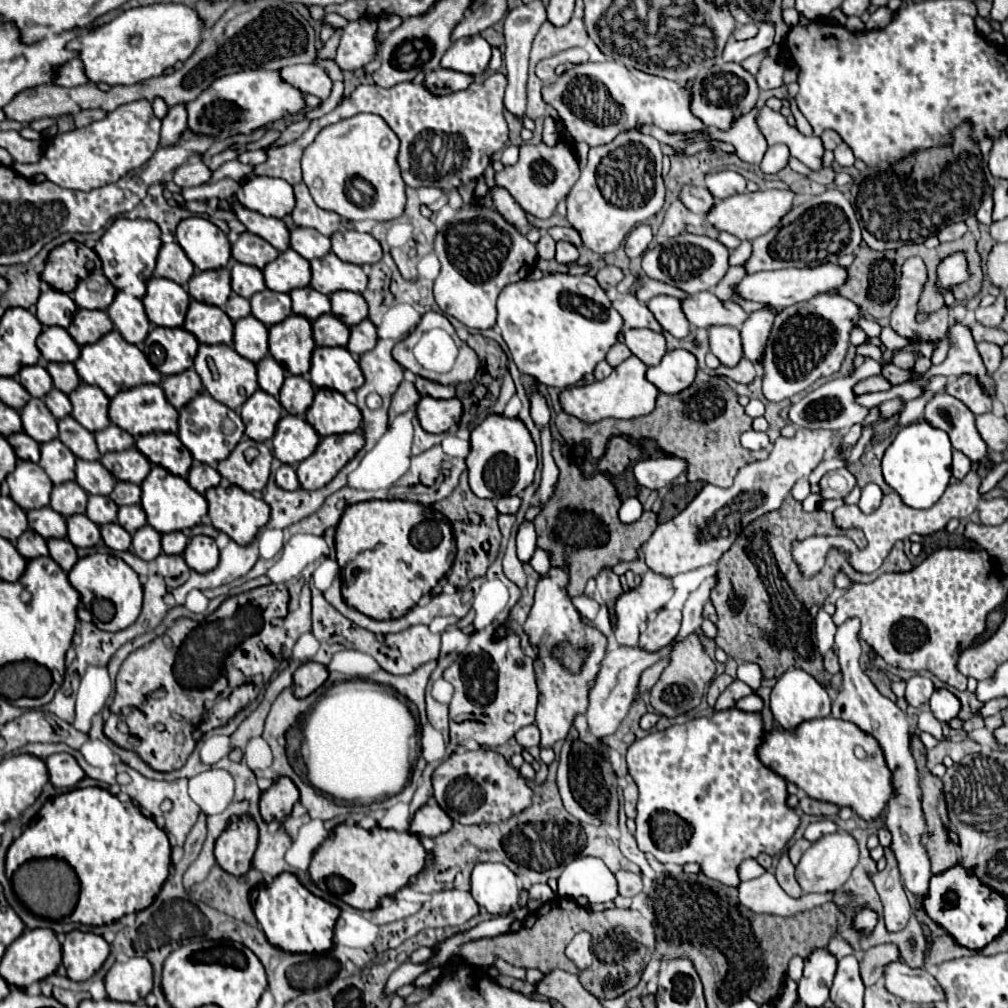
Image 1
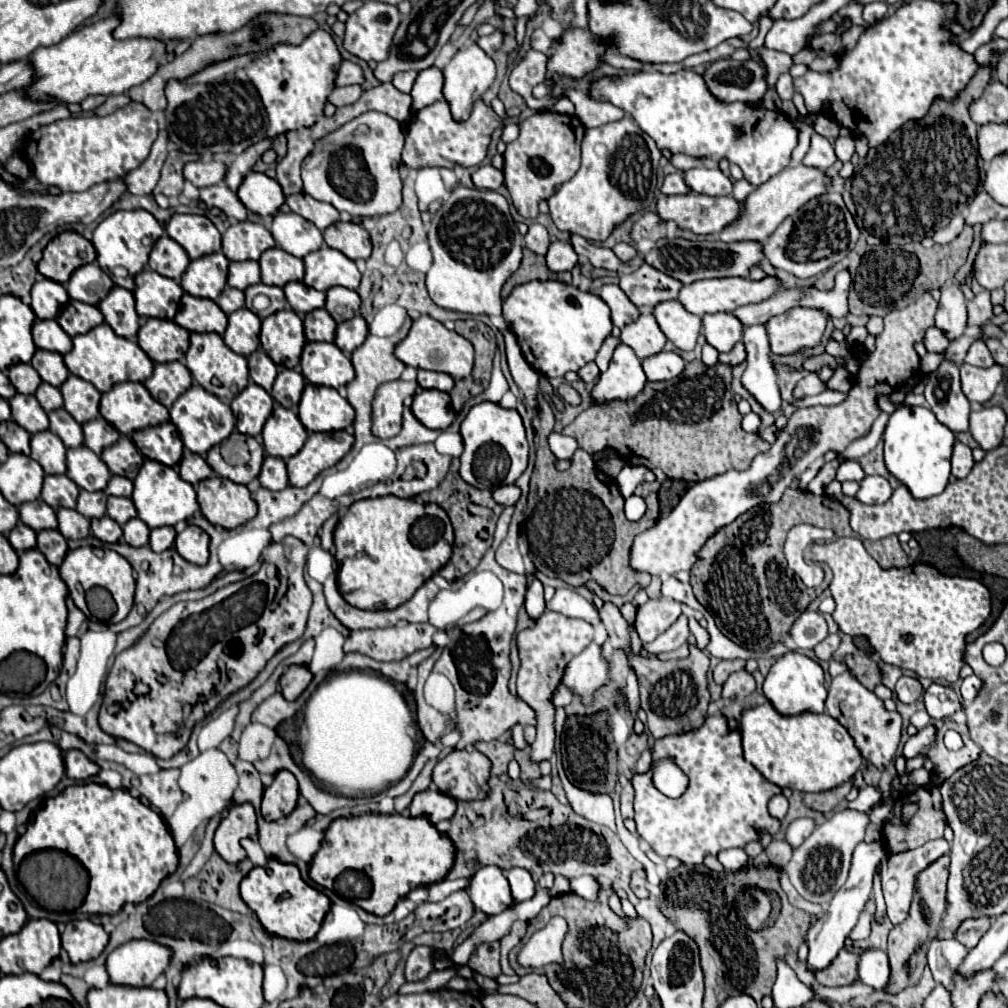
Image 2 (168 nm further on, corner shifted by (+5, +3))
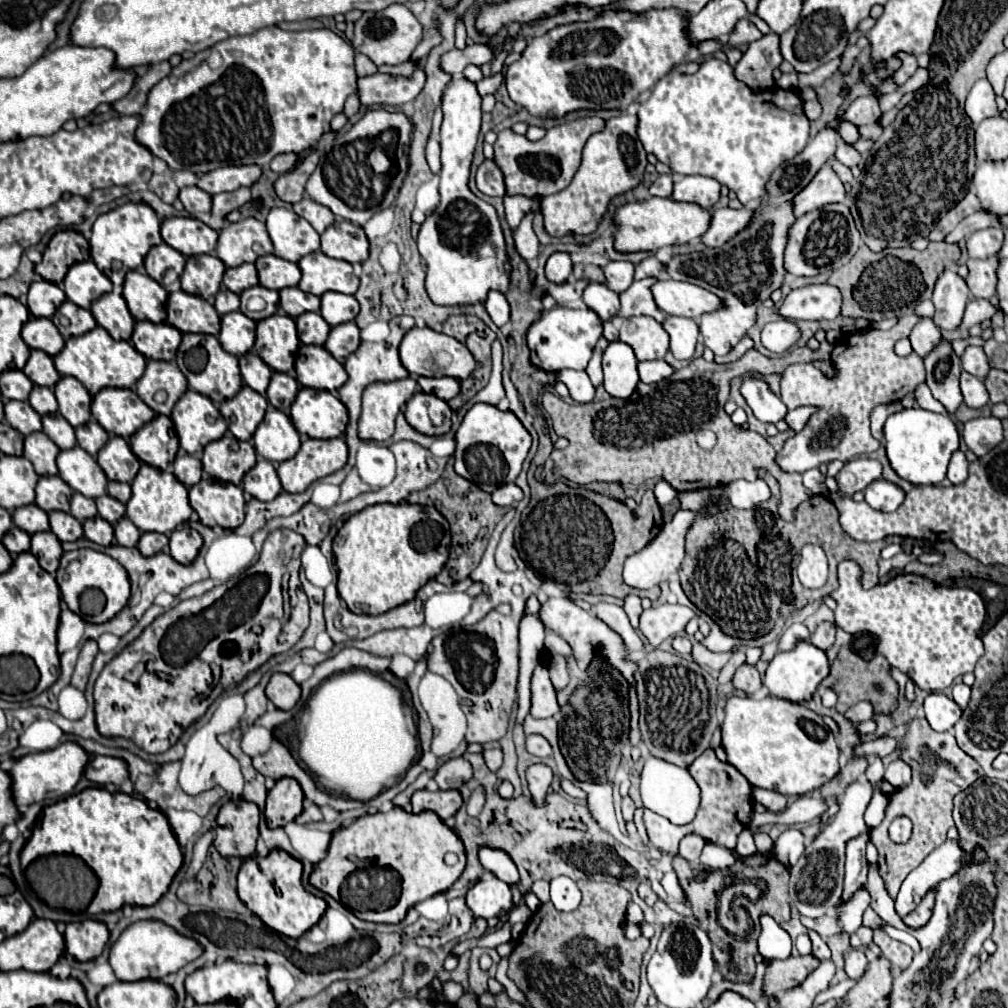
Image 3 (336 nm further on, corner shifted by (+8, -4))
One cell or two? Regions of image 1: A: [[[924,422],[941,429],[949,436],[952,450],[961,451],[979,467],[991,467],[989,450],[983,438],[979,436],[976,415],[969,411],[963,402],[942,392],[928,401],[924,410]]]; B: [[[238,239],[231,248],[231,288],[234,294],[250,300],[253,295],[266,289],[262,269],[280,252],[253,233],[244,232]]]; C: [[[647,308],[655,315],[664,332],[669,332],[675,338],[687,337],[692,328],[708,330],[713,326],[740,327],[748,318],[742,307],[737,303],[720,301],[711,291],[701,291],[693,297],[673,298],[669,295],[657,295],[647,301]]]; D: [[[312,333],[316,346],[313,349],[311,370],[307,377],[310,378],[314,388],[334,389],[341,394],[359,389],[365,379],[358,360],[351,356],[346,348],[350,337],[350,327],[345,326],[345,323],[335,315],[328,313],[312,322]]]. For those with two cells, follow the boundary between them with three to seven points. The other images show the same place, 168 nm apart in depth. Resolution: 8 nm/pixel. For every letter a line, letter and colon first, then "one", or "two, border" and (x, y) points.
A: one
B: two, border (233, 261), (257, 266), (261, 270)
C: two, border (680, 299), (682, 313), (692, 327)
D: two, border (316, 346), (331, 346), (345, 347)

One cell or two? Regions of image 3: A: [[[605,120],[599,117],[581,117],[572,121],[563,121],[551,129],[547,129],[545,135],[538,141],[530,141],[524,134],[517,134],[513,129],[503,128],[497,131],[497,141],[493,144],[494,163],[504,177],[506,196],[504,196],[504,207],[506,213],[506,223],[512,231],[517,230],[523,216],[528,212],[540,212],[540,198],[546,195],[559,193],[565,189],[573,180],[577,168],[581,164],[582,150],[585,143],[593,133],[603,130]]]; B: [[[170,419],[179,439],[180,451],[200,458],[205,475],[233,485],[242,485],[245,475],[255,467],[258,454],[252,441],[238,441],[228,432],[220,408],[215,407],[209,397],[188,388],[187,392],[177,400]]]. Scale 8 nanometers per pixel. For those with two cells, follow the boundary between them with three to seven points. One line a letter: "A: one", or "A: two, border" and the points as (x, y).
A: two, border (506, 196), (523, 194), (529, 198), (535, 196), (539, 198)
B: two, border (227, 432), (217, 440), (210, 442), (203, 449), (200, 457)

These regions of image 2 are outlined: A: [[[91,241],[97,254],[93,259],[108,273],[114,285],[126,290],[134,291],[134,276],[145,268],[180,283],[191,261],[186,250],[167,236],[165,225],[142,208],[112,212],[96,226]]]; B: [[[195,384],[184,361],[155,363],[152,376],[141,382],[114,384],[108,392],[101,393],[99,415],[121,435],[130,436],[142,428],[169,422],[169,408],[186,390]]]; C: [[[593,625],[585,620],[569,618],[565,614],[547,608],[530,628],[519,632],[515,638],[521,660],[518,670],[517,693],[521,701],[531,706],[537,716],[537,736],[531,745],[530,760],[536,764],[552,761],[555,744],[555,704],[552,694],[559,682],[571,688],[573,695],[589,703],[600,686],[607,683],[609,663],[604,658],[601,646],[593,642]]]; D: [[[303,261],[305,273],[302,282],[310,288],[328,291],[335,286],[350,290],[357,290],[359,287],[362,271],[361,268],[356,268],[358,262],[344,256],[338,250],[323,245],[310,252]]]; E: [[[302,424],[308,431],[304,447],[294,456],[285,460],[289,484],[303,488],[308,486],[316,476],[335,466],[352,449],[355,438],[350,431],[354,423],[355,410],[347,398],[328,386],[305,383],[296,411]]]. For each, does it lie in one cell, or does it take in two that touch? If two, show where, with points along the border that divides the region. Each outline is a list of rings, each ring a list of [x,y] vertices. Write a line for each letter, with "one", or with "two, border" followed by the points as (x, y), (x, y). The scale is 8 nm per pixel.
A: two, border (164, 232), (151, 245), (146, 263), (147, 267)
B: two, border (143, 383), (147, 391), (168, 409)
C: two, border (593, 642), (590, 642), (565, 666), (562, 674), (563, 680)
D: one
E: two, border (349, 430), (344, 428), (332, 431), (310, 430), (308, 432)

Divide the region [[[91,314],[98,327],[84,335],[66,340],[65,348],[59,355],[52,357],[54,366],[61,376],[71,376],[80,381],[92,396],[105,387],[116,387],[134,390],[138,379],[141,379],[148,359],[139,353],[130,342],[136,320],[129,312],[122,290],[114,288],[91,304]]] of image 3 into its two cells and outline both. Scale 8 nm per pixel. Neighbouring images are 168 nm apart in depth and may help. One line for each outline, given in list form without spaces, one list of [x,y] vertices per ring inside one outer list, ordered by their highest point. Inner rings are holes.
[[[114,288],[91,304],[91,314],[98,326],[117,341],[130,342],[135,329],[136,320],[129,312],[122,290]]]
[[[94,327],[84,335],[66,340],[65,348],[59,355],[52,357],[54,366],[61,376],[71,376],[80,381],[92,396],[105,387],[116,387],[134,390],[138,379],[141,379],[148,359],[139,353],[132,342],[113,339],[103,327]]]

